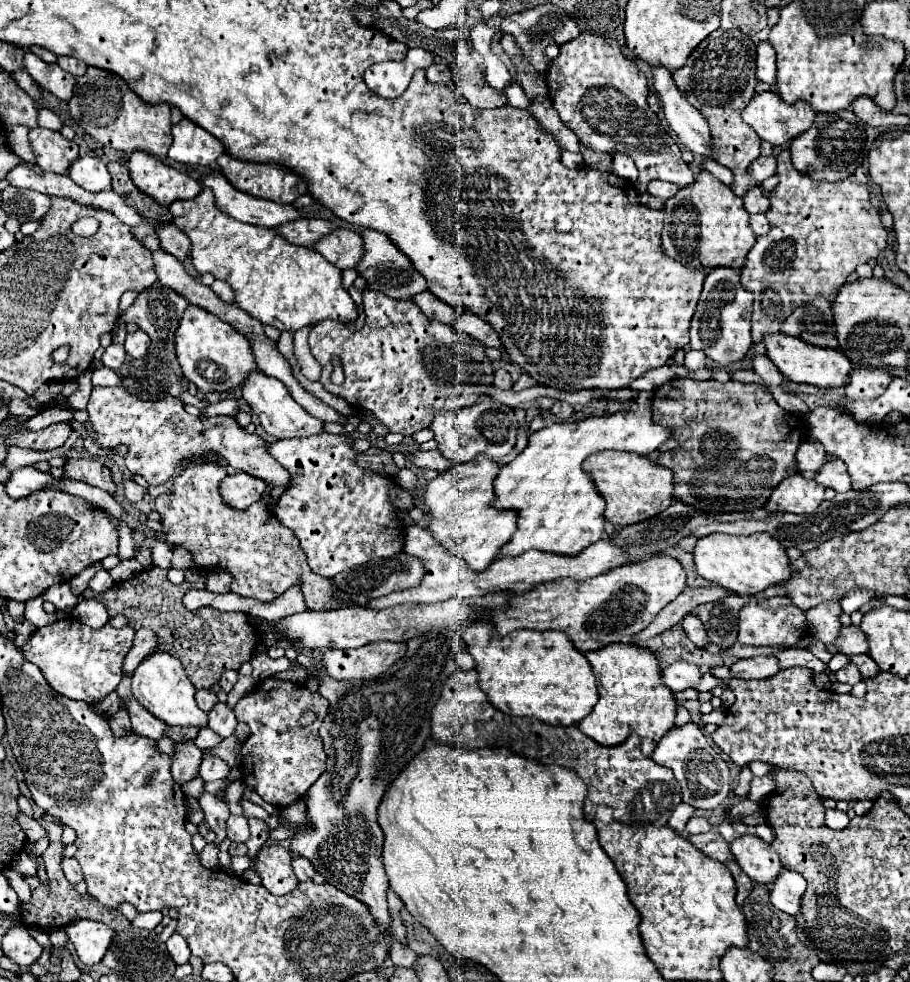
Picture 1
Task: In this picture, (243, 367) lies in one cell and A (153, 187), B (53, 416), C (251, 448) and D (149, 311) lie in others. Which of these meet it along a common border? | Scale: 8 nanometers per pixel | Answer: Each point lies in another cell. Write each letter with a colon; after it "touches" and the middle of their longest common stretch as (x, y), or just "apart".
A: apart
B: apart
C: apart
D: touches (174, 345)

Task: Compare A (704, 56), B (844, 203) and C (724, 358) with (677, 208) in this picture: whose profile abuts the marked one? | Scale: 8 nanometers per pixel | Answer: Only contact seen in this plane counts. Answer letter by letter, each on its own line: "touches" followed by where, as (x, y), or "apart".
A: touches (734, 193)
B: touches (748, 253)
C: touches (722, 267)

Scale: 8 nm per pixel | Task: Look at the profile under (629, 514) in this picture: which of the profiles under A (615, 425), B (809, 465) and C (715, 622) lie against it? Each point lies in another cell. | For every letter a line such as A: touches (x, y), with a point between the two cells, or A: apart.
A: touches (590, 475)
B: apart
C: apart

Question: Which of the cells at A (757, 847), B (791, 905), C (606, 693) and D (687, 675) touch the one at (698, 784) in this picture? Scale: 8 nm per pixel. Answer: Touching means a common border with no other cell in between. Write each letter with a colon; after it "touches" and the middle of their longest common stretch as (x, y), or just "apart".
A: apart
B: apart
C: touches (660, 740)
D: apart

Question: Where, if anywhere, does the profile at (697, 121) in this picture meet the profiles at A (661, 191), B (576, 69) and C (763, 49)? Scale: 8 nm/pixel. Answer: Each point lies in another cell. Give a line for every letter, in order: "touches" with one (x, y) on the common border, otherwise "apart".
A: apart
B: touches (677, 142)
C: apart

